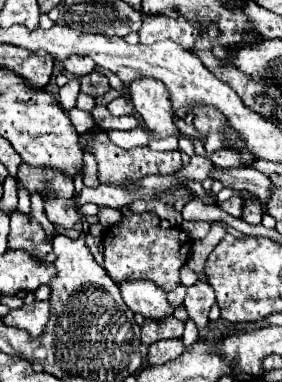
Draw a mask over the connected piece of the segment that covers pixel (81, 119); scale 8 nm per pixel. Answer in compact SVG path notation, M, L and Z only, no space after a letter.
M72 108L72 110L68 112L68 116L70 116L72 124L76 124L76 130L78 130L80 134L86 134L86 132L92 128L92 124L94 124L92 116L86 114L86 112L82 112L82 110L78 110L78 108Z

